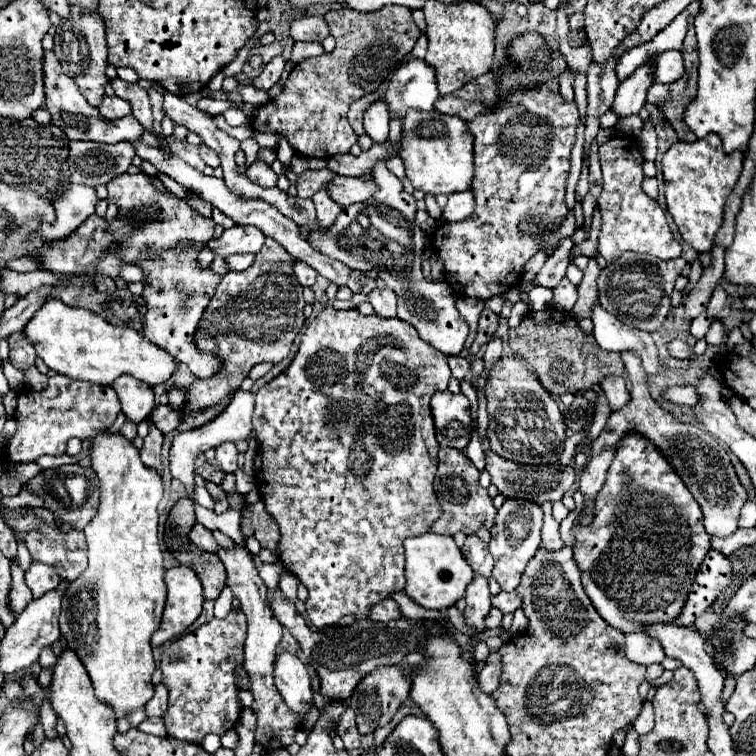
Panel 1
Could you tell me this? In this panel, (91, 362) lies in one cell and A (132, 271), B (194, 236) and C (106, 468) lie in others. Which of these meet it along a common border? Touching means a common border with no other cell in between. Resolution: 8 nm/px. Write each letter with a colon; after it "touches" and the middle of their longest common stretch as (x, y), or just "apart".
A: apart
B: touches (158, 346)
C: apart

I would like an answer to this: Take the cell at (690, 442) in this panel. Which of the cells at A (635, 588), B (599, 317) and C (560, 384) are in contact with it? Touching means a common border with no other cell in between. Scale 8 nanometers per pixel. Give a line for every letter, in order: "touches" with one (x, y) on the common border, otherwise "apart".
A: touches (668, 465)
B: touches (643, 366)
C: touches (623, 366)

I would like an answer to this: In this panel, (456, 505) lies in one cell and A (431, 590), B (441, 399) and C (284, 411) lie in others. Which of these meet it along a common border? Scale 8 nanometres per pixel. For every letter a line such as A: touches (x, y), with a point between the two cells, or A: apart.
A: touches (440, 534)
B: touches (452, 447)
C: touches (434, 489)

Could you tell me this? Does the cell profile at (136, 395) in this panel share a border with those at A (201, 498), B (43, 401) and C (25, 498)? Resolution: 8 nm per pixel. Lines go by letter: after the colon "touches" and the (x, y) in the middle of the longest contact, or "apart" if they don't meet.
A: apart
B: touches (117, 397)
C: apart

